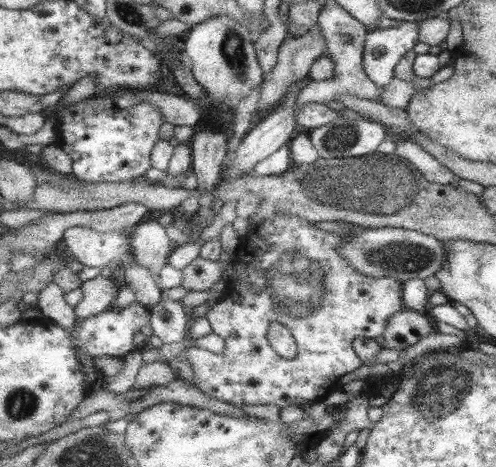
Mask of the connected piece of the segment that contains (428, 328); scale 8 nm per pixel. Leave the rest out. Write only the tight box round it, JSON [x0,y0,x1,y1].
[380,308,436,351]

